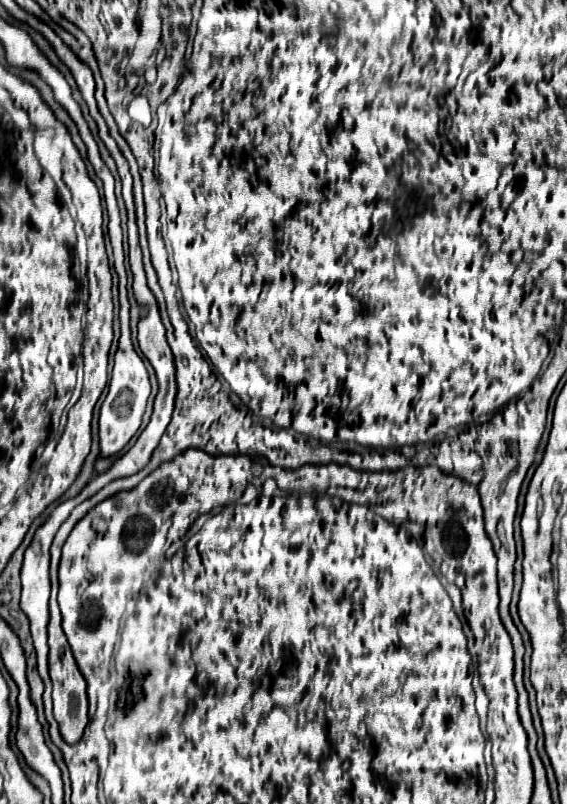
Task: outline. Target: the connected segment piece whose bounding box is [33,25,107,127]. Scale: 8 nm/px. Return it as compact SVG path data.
M45 25L45 27L33 27L33 29L37 29L37 31L51 43L51 47L53 47L55 53L57 53L57 57L59 57L59 59L69 67L69 71L73 73L73 79L75 79L75 83L77 83L77 87L79 87L79 91L81 91L81 97L83 97L83 101L87 103L89 113L91 113L91 117L95 119L97 127L107 127L105 121L103 121L103 117L101 117L101 113L99 113L99 109L97 109L95 97L93 97L93 93L95 93L95 81L93 81L93 73L89 71L89 67L85 67L85 63L81 63L81 59L77 59L77 55L71 55L69 47L65 47L65 43L55 35L55 31L53 31L49 25Z

